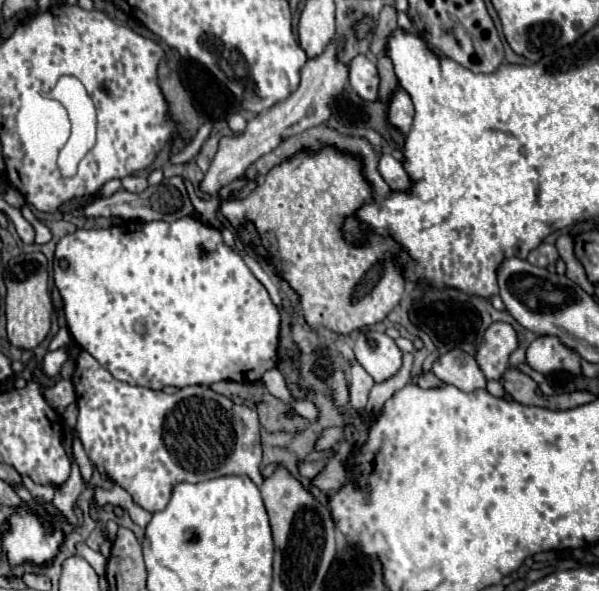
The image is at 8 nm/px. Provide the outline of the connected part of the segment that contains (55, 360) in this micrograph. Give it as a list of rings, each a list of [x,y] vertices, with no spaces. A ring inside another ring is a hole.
[[[59,348],[55,352],[47,352],[42,362],[43,372],[48,377],[51,377],[51,375],[52,377],[59,377],[65,360],[67,360],[67,350],[65,348]]]

